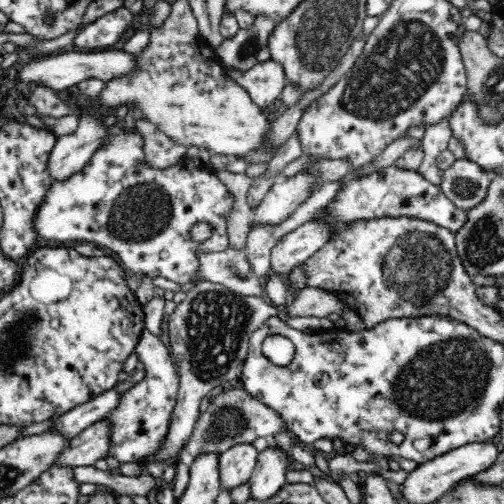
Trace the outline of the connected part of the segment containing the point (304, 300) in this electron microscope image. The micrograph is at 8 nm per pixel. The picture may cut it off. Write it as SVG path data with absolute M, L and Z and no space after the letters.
M313 287L300 291L292 304L286 306L282 317L296 318L306 316L317 316L324 318L330 315L343 316L348 307L338 300L337 296L323 289Z

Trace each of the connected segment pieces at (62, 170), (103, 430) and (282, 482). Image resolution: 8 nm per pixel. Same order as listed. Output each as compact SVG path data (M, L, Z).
M82 116L76 132L57 139L46 164L52 182L65 181L84 168L90 157L100 149L106 127L99 119Z
M106 419L99 420L73 438L68 446L58 454L50 467L70 467L93 465L108 452L110 425Z
M282 449L266 450L258 453L257 463L249 480L250 499L265 501L272 498L286 486L286 466L288 457Z

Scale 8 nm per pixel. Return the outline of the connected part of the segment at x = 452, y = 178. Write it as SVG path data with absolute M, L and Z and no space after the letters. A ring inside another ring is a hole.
M462 158L443 170L442 182L437 186L457 208L468 212L486 200L492 177L480 165Z

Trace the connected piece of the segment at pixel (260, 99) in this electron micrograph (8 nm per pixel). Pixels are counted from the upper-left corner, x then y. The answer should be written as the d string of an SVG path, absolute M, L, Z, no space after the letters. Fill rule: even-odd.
M272 59L256 63L256 66L246 72L225 66L225 64L222 67L226 71L226 77L234 79L240 87L244 87L246 93L250 95L252 103L260 109L274 104L286 86L284 67Z

